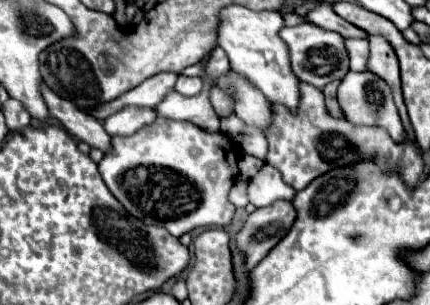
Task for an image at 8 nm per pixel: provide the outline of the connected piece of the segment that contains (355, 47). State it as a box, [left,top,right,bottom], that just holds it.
[345,40,369,70]

